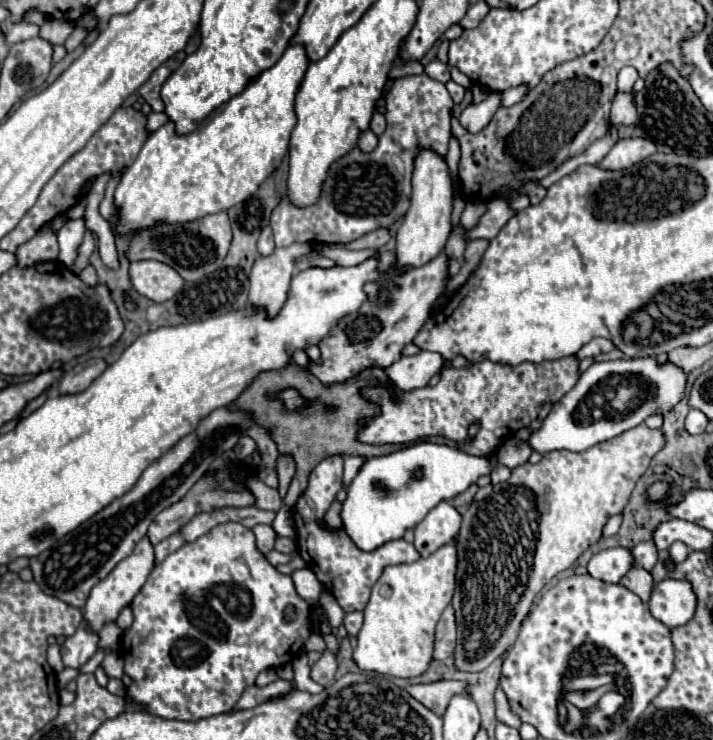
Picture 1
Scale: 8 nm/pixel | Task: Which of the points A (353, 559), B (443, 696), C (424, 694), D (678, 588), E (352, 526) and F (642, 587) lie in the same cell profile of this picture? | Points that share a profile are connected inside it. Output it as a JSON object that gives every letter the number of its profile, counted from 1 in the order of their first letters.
{"A":1,"B":2,"C":2,"D":3,"E":4,"F":5}

